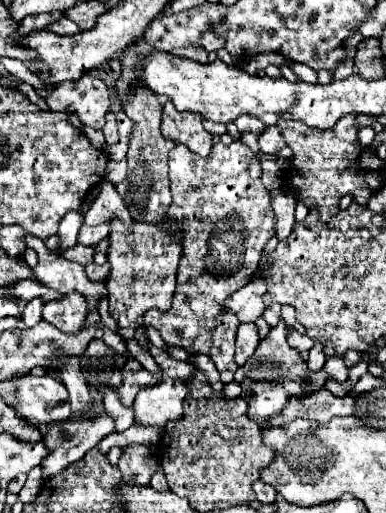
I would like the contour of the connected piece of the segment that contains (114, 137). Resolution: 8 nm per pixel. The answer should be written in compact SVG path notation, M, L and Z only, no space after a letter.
M108 112L108 116L106 116L106 126L104 126L102 134L106 136L106 144L108 146L118 142L118 126L116 126L116 116L112 112Z

